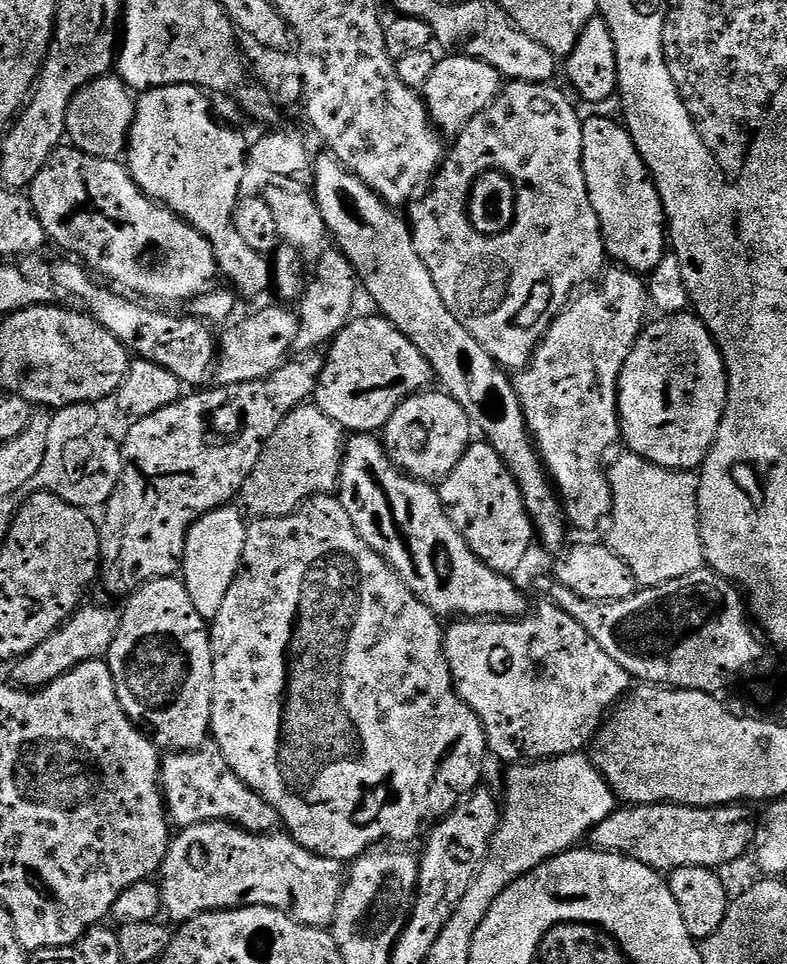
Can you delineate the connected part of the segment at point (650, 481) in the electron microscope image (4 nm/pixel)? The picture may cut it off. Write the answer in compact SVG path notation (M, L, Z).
M623 454L606 468L608 485L612 491L612 510L608 528L607 547L611 548L628 570L634 574L641 589L657 588L659 584L669 584L683 576L689 576L705 567L704 543L700 537L700 507L698 490L700 477L695 471L675 472L673 468L663 468L652 464L641 456Z

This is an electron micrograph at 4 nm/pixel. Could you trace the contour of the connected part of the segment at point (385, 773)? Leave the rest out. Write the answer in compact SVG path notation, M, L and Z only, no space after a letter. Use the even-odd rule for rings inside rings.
M335 495L311 496L289 516L262 516L245 527L240 568L234 582L230 582L230 590L226 590L226 599L218 614L210 621L214 658L210 736L213 741L216 739L215 747L226 758L228 768L275 810L279 823L285 824L292 839L306 850L322 858L351 862L383 845L380 844L383 840L408 846L424 827L427 829L433 822L443 820L481 783L484 756L489 755L488 736L478 714L474 714L452 686L450 666L444 656L445 629L440 624L441 617L431 612L404 585L400 575L356 533L350 514L346 514Z

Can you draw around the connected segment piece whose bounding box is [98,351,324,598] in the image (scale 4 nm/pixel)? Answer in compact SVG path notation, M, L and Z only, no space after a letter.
M319 351L309 352L307 354L301 355L299 358L292 358L287 362L280 365L280 367L276 368L271 372L265 380L255 380L254 382L242 382L241 384L231 384L230 386L226 386L225 388L221 388L219 386L212 386L212 389L209 392L200 392L204 390L196 390L193 396L188 396L188 394L181 395L179 400L175 400L173 404L170 406L162 406L162 410L158 410L150 414L149 416L143 416L141 420L132 420L129 423L128 433L125 434L124 440L122 439L122 443L120 444L120 457L122 458L122 462L124 465L122 466L122 472L120 477L118 478L118 484L116 489L114 490L114 494L108 499L106 507L103 509L102 515L104 515L104 524L99 525L98 531L100 534L100 562L98 565L98 580L99 583L104 583L104 588L109 592L112 596L121 596L121 598L127 597L129 594L136 591L136 589L142 587L144 584L147 584L149 580L159 580L161 576L170 576L175 577L177 573L181 571L183 562L184 562L184 547L186 546L186 538L188 537L189 530L192 529L192 525L196 523L197 520L202 519L207 512L214 512L218 508L222 508L233 503L232 499L239 497L244 490L244 482L247 480L248 475L254 470L254 466L260 460L260 455L264 453L264 446L268 443L268 439L272 437L273 434L278 430L278 426L282 423L294 409L301 407L305 402L311 401L313 399L314 393L316 391L316 382L320 377L320 370L324 365L324 356L321 355Z

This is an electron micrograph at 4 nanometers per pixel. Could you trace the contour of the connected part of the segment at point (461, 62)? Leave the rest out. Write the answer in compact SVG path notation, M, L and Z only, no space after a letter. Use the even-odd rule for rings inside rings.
M459 54L445 56L448 57L444 59L441 57L437 61L433 73L420 89L420 93L429 119L437 131L445 137L454 138L459 135L469 120L474 118L475 114L492 104L493 98L503 87L504 80L500 72L494 70L489 63Z

